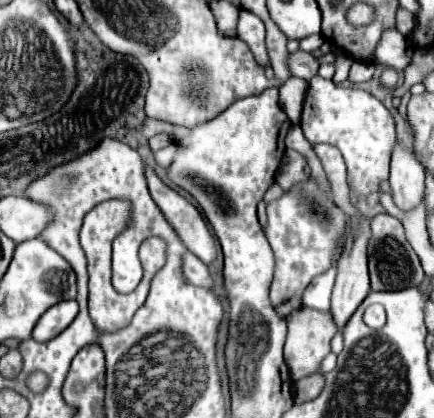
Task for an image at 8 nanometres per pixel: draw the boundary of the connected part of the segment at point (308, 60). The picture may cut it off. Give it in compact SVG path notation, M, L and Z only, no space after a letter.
M296 51L296 53L292 53L292 55L288 57L288 65L290 65L292 75L310 81L310 79L318 73L320 61L318 61L318 57L316 57L314 53L308 53L308 51Z

